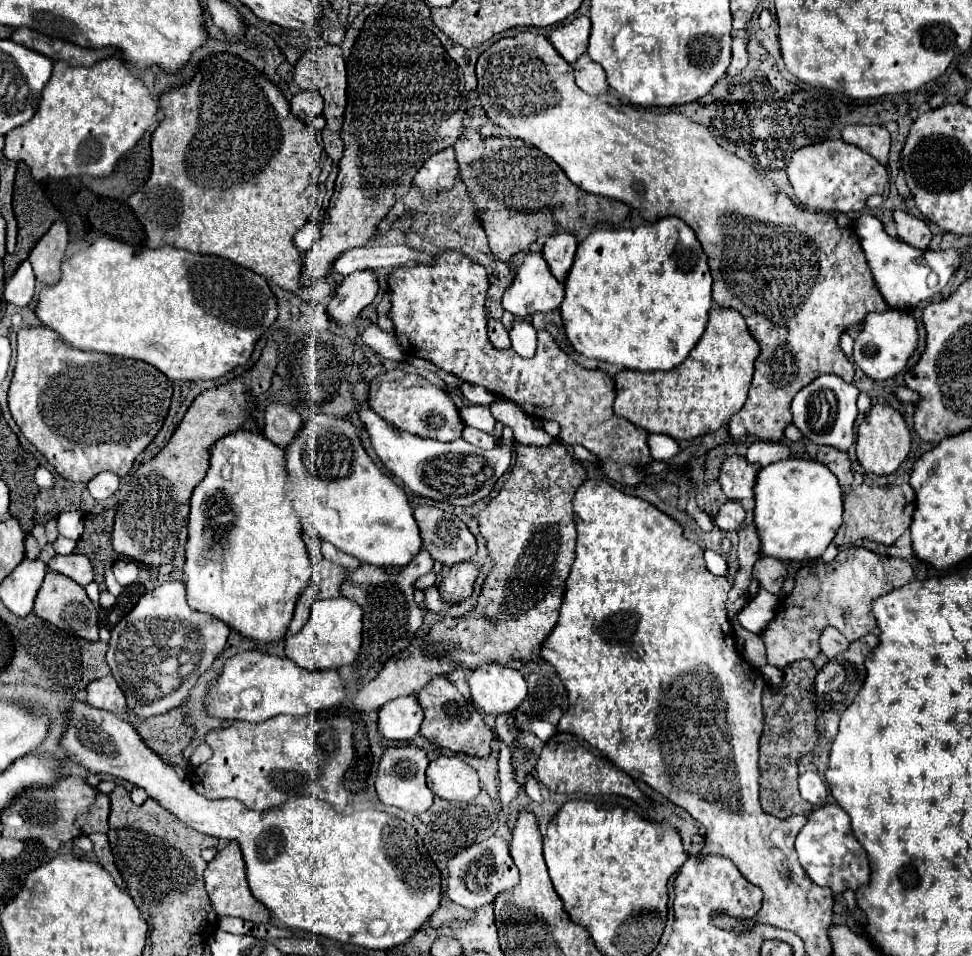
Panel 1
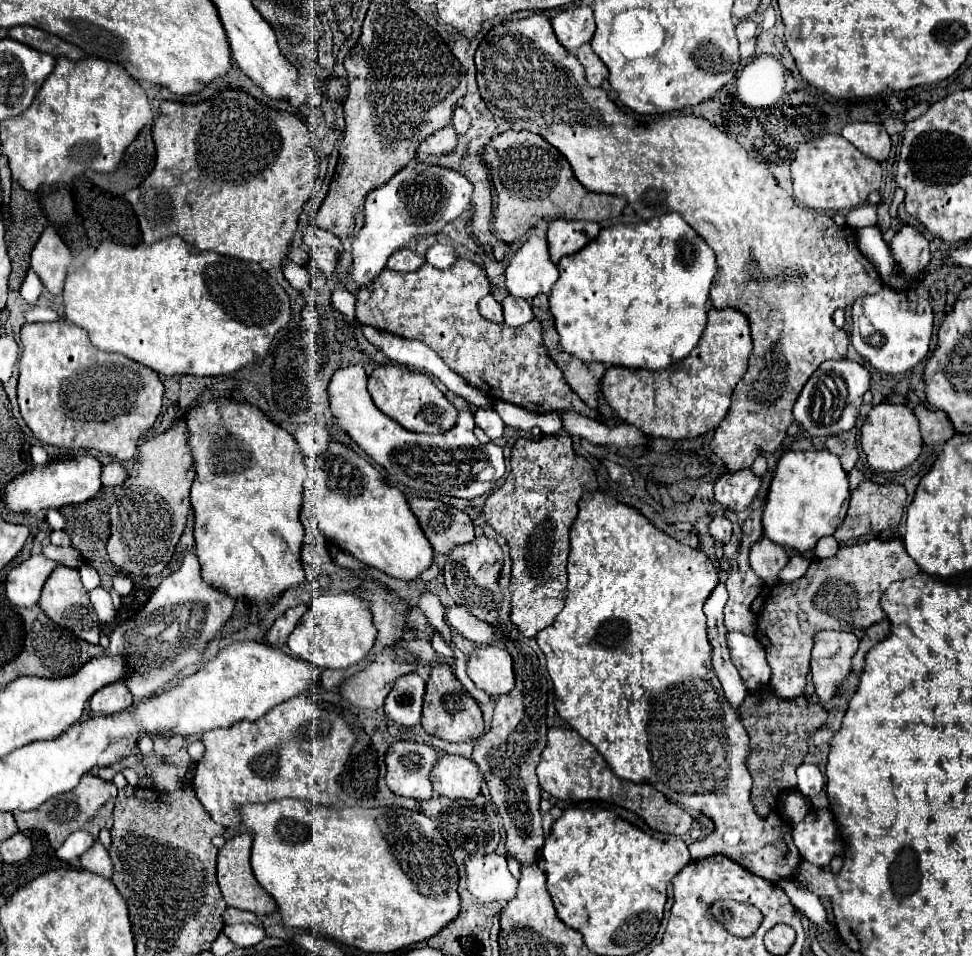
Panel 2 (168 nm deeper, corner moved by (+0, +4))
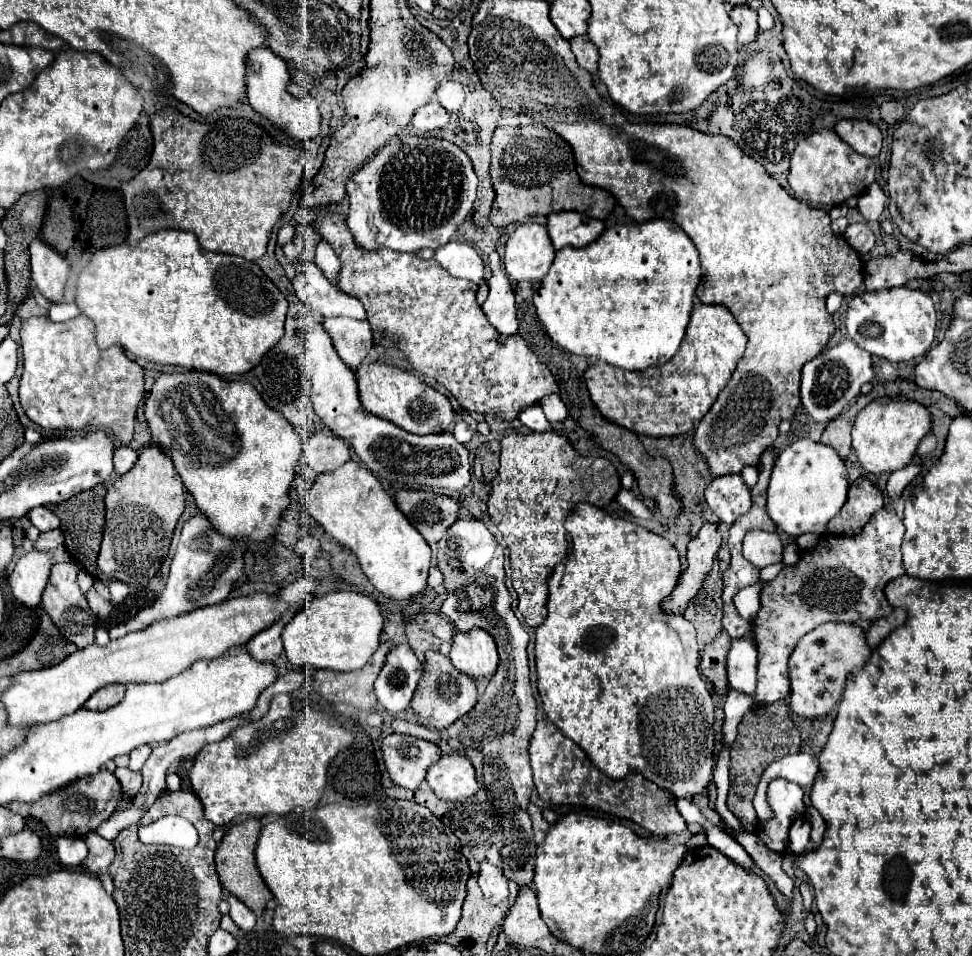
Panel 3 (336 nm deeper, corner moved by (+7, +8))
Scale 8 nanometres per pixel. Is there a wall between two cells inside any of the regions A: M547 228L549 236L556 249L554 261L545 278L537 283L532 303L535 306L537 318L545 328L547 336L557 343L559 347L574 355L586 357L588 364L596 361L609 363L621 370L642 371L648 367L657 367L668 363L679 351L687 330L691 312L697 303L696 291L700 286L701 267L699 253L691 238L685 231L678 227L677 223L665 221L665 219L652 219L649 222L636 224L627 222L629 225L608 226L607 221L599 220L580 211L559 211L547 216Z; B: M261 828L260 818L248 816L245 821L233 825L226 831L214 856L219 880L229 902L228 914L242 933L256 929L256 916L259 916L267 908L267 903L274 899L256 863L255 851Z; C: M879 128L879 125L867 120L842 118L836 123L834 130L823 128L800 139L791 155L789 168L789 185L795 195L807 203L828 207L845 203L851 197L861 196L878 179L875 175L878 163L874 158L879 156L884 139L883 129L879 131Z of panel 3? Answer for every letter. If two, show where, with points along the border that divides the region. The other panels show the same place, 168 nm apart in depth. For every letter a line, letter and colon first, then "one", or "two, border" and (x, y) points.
A: two, border (607, 225), (602, 233), (585, 246), (565, 246), (556, 250)
B: two, border (225, 893), (234, 894), (256, 915)
C: two, border (835, 130), (855, 151), (873, 158)

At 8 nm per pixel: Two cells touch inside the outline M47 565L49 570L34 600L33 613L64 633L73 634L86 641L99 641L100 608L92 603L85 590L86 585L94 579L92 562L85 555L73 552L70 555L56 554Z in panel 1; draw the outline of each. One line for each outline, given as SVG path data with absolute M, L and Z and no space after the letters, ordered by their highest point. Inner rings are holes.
M76 552L70 555L54 555L48 563L48 568L73 579L81 587L86 587L94 579L92 562L85 555Z
M51 570L46 572L33 606L33 613L40 619L55 625L57 629L63 630L64 633L73 634L92 642L100 639L99 611L99 606L92 603L88 594L86 594L85 587L81 587L70 577Z

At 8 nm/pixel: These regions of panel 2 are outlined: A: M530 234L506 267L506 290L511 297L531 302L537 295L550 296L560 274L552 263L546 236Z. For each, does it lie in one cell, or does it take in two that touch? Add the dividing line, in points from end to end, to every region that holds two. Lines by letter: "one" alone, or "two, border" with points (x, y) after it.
A: one

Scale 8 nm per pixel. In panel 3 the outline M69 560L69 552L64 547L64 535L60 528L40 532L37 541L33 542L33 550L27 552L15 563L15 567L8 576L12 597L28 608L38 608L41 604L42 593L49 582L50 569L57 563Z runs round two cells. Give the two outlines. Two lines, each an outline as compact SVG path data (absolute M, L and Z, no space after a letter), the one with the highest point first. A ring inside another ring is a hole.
M60 528L40 532L40 534L38 534L37 541L33 542L33 550L37 550L39 552L52 551L53 549L57 549L57 547L61 546L64 546L64 535Z
M64 546L46 552L27 552L15 563L8 576L12 597L28 608L38 608L42 593L49 582L50 569L57 563L69 560L69 552Z

